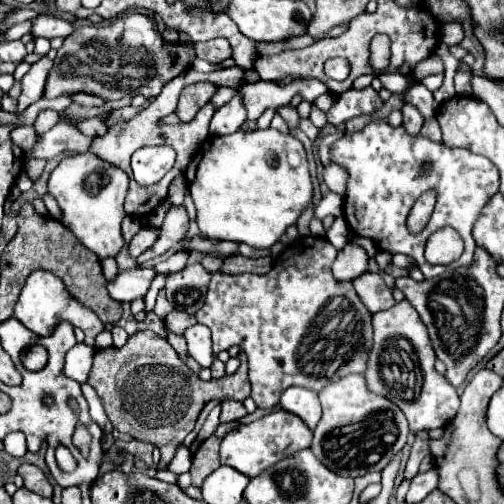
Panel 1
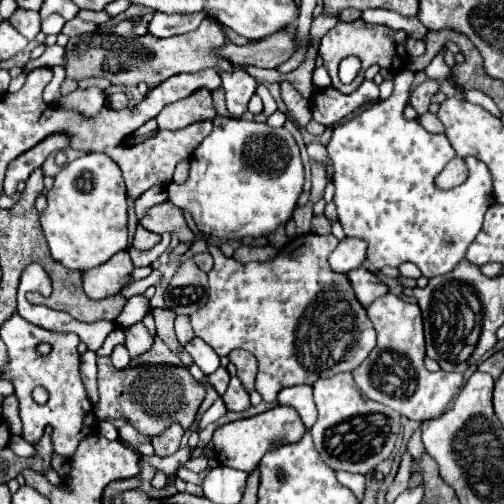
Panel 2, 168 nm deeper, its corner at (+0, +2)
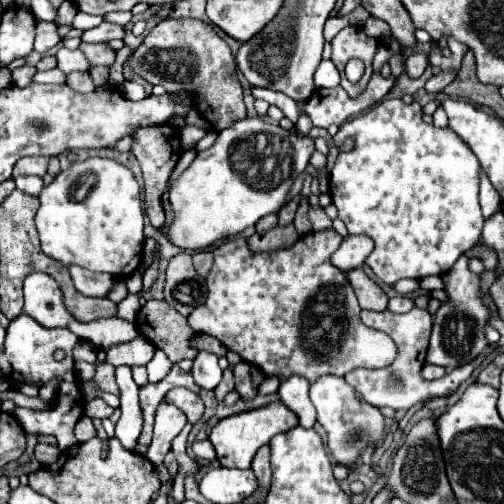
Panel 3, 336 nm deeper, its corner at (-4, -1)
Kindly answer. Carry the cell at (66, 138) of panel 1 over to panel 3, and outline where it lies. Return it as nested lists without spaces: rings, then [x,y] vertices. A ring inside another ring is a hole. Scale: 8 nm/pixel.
[[[37,156],[37,158],[25,158],[17,162],[17,168],[13,170],[13,178],[21,174],[35,174],[35,176],[45,176],[47,174],[47,156]]]

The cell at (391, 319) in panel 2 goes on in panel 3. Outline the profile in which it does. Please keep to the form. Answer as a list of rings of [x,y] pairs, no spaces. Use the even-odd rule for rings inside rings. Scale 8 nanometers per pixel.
[[[413,308],[407,314],[393,314],[389,310],[385,312],[361,312],[361,322],[373,330],[381,330],[385,332],[395,344],[397,344],[397,360],[389,366],[389,368],[381,368],[381,370],[367,370],[367,368],[357,368],[347,372],[343,378],[349,386],[353,386],[365,402],[369,402],[371,406],[389,406],[389,408],[413,408],[419,402],[427,402],[431,398],[437,396],[445,396],[449,390],[455,390],[461,386],[461,382],[465,382],[471,376],[471,372],[481,366],[481,362],[495,350],[495,346],[487,346],[487,350],[477,356],[473,362],[467,362],[455,370],[448,371],[445,376],[429,382],[425,378],[421,378],[421,368],[425,364],[425,354],[427,354],[427,346],[429,346],[429,336],[431,336],[431,326],[433,326],[433,318],[427,310],[419,310]]]

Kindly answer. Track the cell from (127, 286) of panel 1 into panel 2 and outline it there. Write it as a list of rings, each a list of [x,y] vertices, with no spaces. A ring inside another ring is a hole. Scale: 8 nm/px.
[[[127,251],[115,253],[105,265],[83,271],[83,289],[91,299],[105,299],[121,293],[121,289],[133,279],[133,261]]]

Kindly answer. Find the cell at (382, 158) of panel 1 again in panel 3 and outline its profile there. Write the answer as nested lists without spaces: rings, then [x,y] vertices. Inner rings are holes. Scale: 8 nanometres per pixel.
[[[383,100],[369,112],[341,124],[333,142],[341,148],[347,138],[355,140],[355,148],[337,154],[329,192],[349,234],[367,234],[373,238],[375,248],[365,264],[387,286],[393,286],[401,278],[421,280],[425,276],[441,276],[449,272],[455,260],[479,242],[485,222],[479,206],[481,164],[471,148],[453,134],[453,130],[425,124],[421,106],[417,102],[405,104],[403,100]]]

